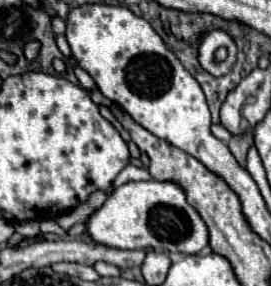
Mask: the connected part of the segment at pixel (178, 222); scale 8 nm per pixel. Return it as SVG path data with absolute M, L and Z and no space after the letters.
M157 180L127 182L111 190L105 204L89 216L85 232L99 244L123 250L153 248L161 252L197 254L209 244L205 222L185 200L185 192L181 190L181 186Z

